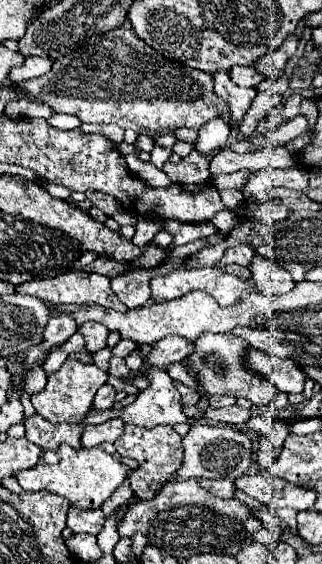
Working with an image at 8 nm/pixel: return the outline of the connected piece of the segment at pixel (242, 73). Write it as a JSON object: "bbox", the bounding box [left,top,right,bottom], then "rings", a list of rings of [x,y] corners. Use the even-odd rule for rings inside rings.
{"bbox":[230,67,262,87],"rings":[[[232,67],[230,79],[240,87],[256,87],[262,81],[262,75],[254,71],[254,67]]]}

